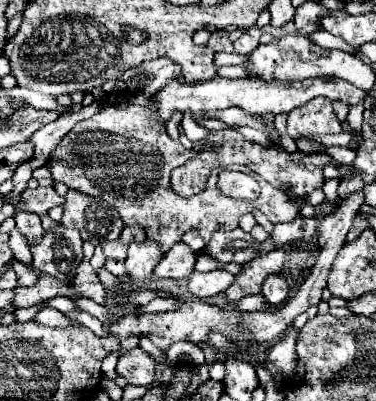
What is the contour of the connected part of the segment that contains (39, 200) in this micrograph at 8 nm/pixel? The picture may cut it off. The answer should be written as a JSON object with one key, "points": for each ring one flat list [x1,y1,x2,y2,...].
{"points":[[47,186,47,188,35,188,35,190,25,190,23,192,23,202,27,206,27,210,35,212,35,214,45,214,49,208,53,206,63,206,63,198,55,192,53,186]]}

